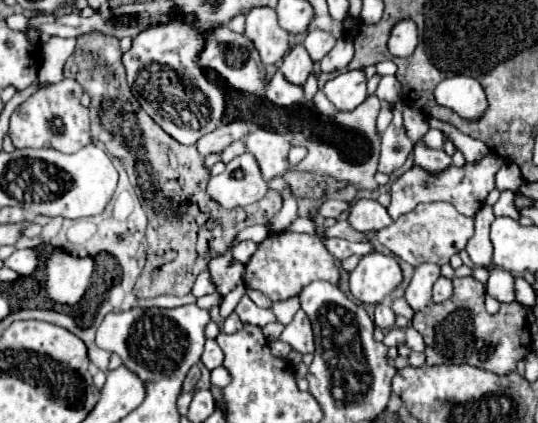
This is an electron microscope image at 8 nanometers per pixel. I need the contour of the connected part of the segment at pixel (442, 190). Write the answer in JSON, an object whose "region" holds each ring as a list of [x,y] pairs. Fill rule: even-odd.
{"region":[[[487,153],[481,161],[477,163],[465,163],[463,167],[447,167],[445,171],[439,171],[437,175],[425,171],[423,167],[417,167],[413,165],[409,171],[403,173],[403,189],[401,189],[401,195],[403,195],[403,207],[399,211],[399,201],[395,199],[395,203],[391,203],[389,207],[389,215],[393,219],[401,217],[403,213],[409,213],[413,211],[419,203],[437,203],[437,201],[447,201],[451,203],[461,215],[465,217],[475,217],[475,213],[483,207],[485,203],[485,197],[491,189],[495,189],[495,173],[501,169],[505,161],[499,157],[499,155],[493,155],[493,153]],[[397,205],[397,209],[393,207]]]}

